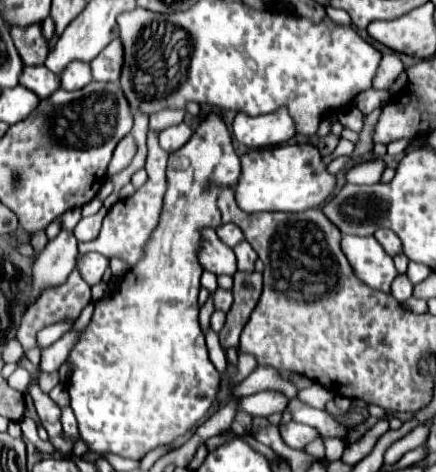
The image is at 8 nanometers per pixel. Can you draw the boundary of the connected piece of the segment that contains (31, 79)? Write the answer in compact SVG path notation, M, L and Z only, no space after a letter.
M45 65L25 67L19 83L23 87L31 89L35 95L39 95L39 99L49 97L53 91L57 91L61 87L61 79L57 79L57 75L53 75Z

